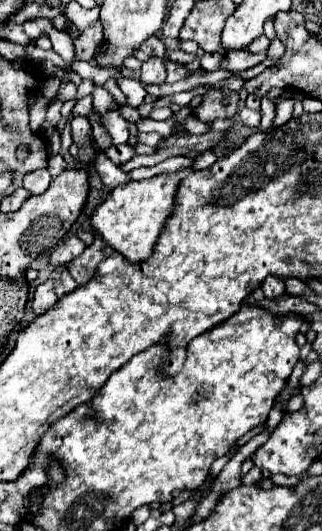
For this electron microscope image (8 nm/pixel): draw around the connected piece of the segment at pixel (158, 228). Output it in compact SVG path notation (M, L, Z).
M209 149L203 155L199 155L195 159L195 163L191 167L187 167L187 169L181 169L181 171L169 173L169 175L157 175L157 177L145 179L145 181L131 181L131 183L115 187L113 191L109 191L105 201L97 207L97 211L91 217L91 233L93 233L93 237L101 235L101 239L113 251L121 253L129 263L145 261L147 257L151 257L153 245L157 243L159 233L163 231L163 223L173 211L175 191L177 191L179 181L183 177L187 177L189 173L207 169L215 161L217 161L217 157Z

